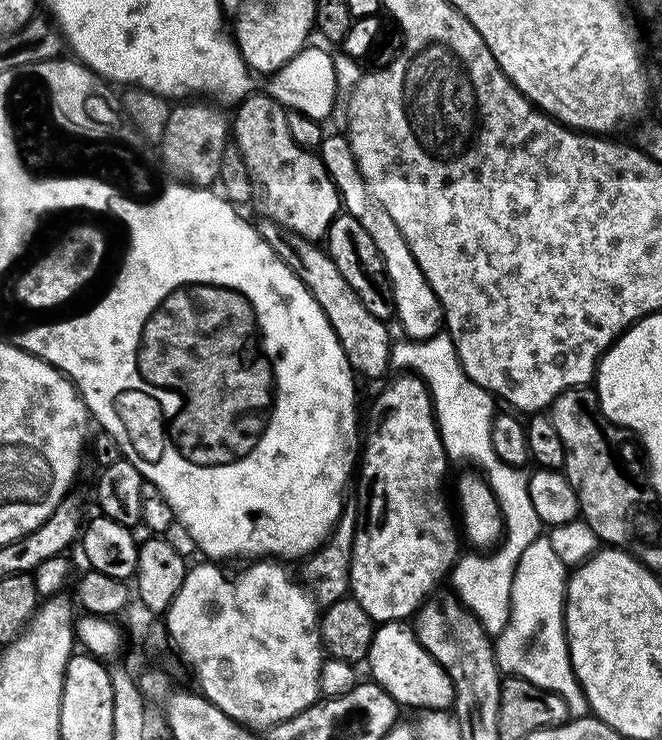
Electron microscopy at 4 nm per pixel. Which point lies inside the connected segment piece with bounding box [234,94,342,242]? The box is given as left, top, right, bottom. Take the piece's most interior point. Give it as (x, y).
(295, 188)

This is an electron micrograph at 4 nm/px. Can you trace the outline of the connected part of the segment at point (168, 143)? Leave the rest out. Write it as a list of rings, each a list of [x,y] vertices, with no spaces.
[[[180,102],[171,109],[162,141],[162,160],[175,175],[189,185],[208,186],[213,183],[211,180],[215,181],[219,177],[220,163],[230,146],[230,120],[212,105],[215,103],[196,103],[200,102]]]

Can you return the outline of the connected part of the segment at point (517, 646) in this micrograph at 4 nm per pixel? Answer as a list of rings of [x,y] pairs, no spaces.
[[[546,538],[530,549],[523,550],[512,583],[512,615],[507,626],[495,637],[494,648],[496,644],[496,664],[504,671],[502,673],[529,680],[534,682],[534,686],[558,694],[562,702],[566,702],[569,717],[575,718],[588,708],[588,699],[584,696],[582,686],[572,669],[568,653],[568,633],[564,630],[564,606],[566,593],[570,588],[567,575],[569,576],[569,573],[562,558],[554,554]]]

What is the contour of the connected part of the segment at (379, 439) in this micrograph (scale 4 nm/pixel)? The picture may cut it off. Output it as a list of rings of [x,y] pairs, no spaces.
[[[404,374],[393,384],[388,384],[376,396],[376,401],[372,404],[372,417],[368,420],[368,440],[362,444],[362,463],[358,468],[358,480],[360,476],[360,488],[364,493],[358,499],[358,511],[360,521],[356,527],[356,537],[354,538],[354,550],[352,551],[352,565],[350,566],[350,582],[352,587],[350,595],[358,602],[362,602],[362,610],[370,614],[370,618],[377,622],[404,622],[415,617],[420,611],[420,603],[431,594],[436,588],[436,583],[440,579],[449,575],[450,569],[458,559],[456,552],[456,532],[458,536],[458,524],[454,519],[454,508],[448,505],[448,496],[443,492],[444,475],[448,472],[450,461],[448,451],[444,449],[444,443],[440,437],[440,427],[436,425],[436,409],[432,402],[432,393],[428,391],[428,385],[415,374]]]

